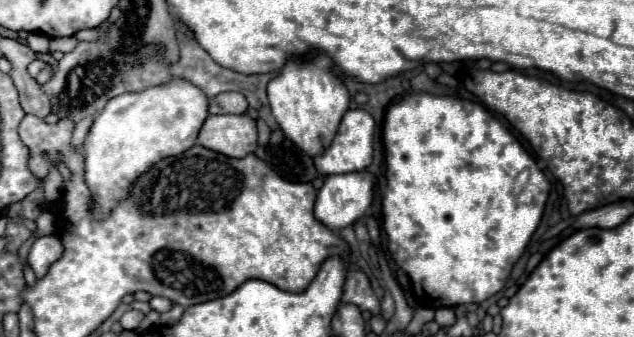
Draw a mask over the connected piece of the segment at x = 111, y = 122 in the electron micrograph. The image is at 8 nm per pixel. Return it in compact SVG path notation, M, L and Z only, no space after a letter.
M169 82L167 86L155 86L155 90L143 90L139 94L121 94L111 98L105 108L93 120L87 138L83 142L83 162L85 162L85 184L91 192L91 216L103 220L111 210L129 196L135 180L147 174L157 162L169 156L177 156L189 150L197 142L199 126L203 126L207 114L207 96L195 90L191 82Z

